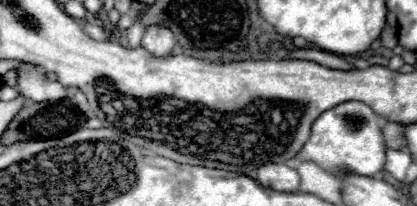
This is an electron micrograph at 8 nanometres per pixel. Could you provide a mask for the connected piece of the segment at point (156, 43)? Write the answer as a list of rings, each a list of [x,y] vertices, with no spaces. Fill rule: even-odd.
[[[150,26],[150,28],[146,28],[146,34],[142,38],[142,46],[148,52],[152,52],[152,56],[170,56],[172,48],[176,46],[176,40],[168,28]]]

